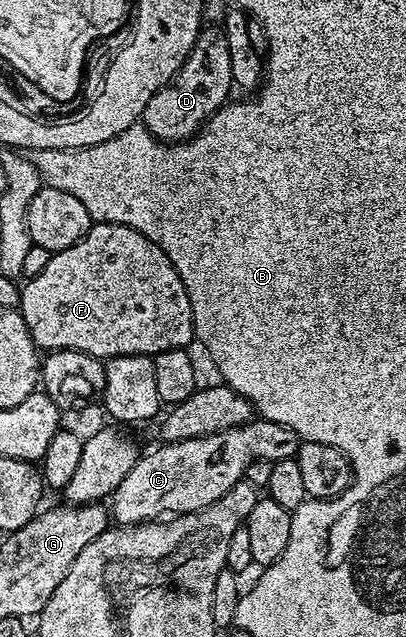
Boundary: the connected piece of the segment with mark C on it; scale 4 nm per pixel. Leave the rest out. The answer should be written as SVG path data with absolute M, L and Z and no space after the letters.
M254 418L251 422L225 429L221 433L209 433L205 437L193 437L176 443L164 442L156 451L140 454L133 469L126 474L114 492L109 496L109 515L116 524L134 527L136 523L149 523L160 517L185 515L188 511L200 511L213 501L225 497L247 474L247 467L253 461L264 459L271 464L277 461L295 458L301 440L299 434L289 425L281 425L277 421Z

